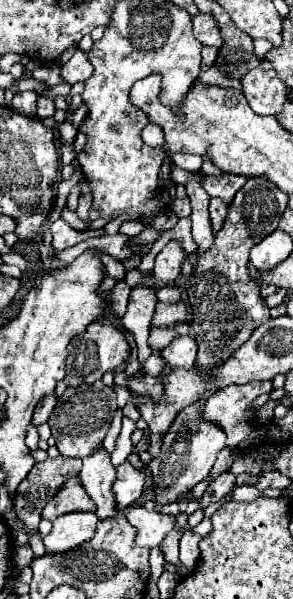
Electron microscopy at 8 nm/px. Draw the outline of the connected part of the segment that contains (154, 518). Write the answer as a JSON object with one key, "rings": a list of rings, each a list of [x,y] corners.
{"rings":[[[142,505],[128,507],[126,519],[132,527],[136,527],[136,545],[140,547],[156,547],[160,541],[176,527],[176,519],[162,515],[158,511],[146,511]]]}

